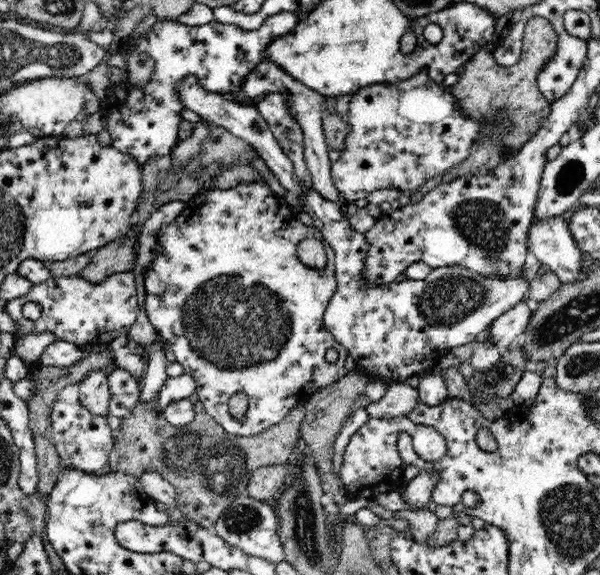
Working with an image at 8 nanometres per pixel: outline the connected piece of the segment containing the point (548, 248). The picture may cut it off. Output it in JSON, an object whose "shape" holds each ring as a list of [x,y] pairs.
{"shape":[[[549,217],[533,221],[527,233],[527,245],[529,256],[538,260],[544,270],[552,272],[561,283],[575,283],[581,281],[583,274],[583,260],[581,250],[577,248],[577,242],[569,231],[568,223],[562,217]]]}

